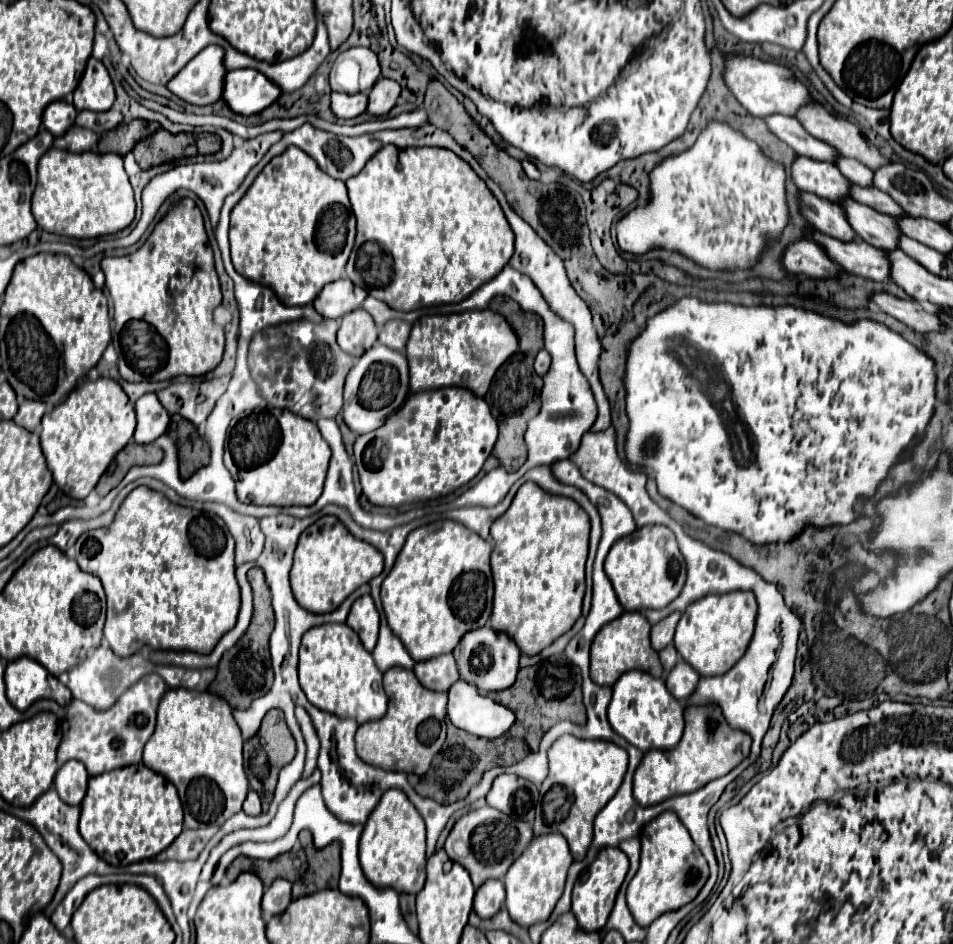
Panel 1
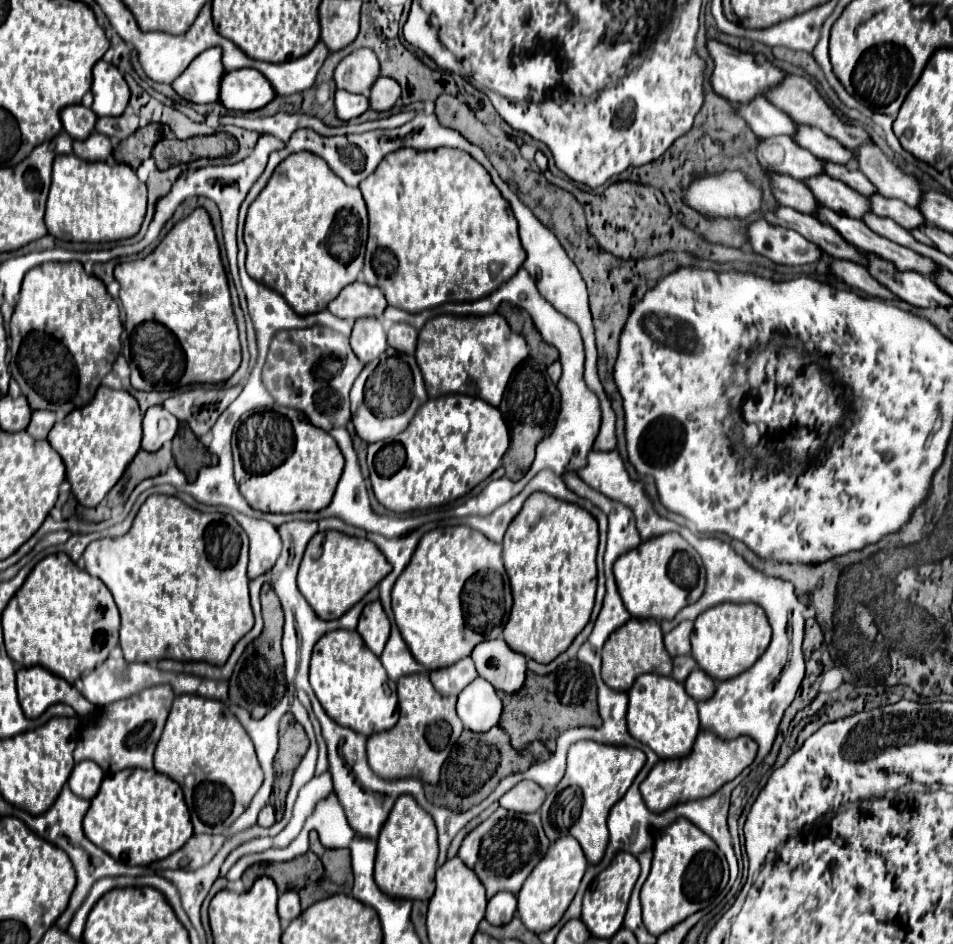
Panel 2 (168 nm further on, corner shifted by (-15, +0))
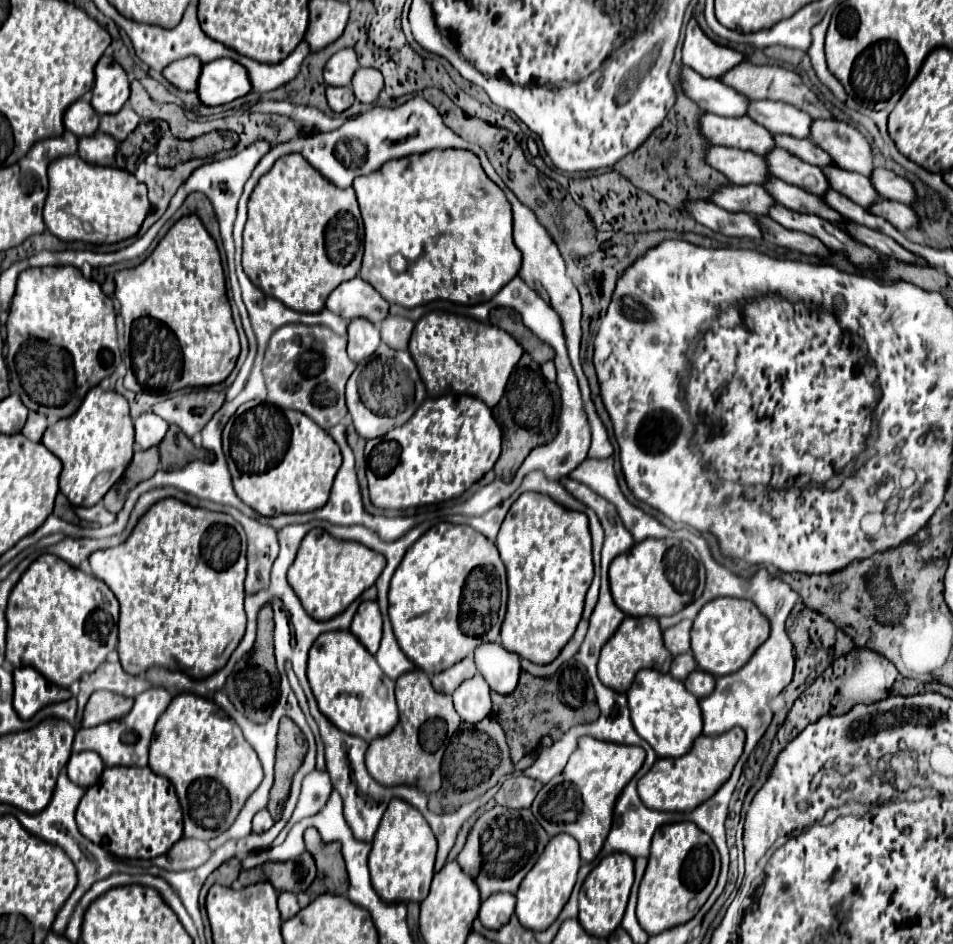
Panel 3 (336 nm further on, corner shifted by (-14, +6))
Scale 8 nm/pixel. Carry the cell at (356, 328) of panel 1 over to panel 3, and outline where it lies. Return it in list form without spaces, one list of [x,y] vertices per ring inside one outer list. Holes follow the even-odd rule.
[[[355,318],[349,322],[349,334],[347,334],[347,354],[353,362],[367,360],[379,346],[379,328],[373,326],[369,320]]]

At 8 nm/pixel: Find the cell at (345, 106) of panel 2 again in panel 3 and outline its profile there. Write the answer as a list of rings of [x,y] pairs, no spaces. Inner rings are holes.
[[[327,86],[325,88],[325,94],[327,94],[327,104],[333,112],[343,112],[347,110],[353,102],[355,102],[355,96],[353,96],[353,90],[347,86],[347,88],[335,88],[335,86]]]

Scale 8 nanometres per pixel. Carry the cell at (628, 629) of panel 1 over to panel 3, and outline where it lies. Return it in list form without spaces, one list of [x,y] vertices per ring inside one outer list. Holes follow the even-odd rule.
[[[625,616],[619,630],[607,640],[607,644],[601,650],[599,680],[607,688],[625,694],[639,670],[653,668],[653,670],[659,670],[659,672],[669,672],[669,664],[671,664],[671,654],[663,644],[657,618],[653,618],[653,616],[641,616],[641,618]]]

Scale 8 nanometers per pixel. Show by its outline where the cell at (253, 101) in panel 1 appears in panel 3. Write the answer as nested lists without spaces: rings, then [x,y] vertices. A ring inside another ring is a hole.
[[[219,58],[203,64],[197,94],[205,106],[221,106],[251,92],[249,76],[241,64],[231,58]]]

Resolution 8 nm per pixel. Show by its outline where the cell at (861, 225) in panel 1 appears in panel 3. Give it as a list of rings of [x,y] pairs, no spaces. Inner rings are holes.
[[[783,148],[771,150],[771,154],[767,154],[767,158],[763,158],[763,160],[765,160],[771,176],[785,180],[787,184],[799,186],[815,196],[821,196],[829,188],[829,182],[825,180],[823,172],[817,166],[811,166],[811,164],[795,158],[793,154],[789,154]]]

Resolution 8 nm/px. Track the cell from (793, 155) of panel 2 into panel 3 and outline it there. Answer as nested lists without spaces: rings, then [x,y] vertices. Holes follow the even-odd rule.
[[[705,112],[703,118],[699,118],[699,124],[701,134],[717,146],[753,150],[755,154],[767,154],[771,148],[775,148],[771,132],[751,118],[723,118]]]

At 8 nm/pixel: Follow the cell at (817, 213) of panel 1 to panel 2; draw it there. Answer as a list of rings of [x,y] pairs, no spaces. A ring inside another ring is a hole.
[[[770,174],[772,176],[772,190],[774,196],[780,200],[782,206],[790,206],[798,212],[804,212],[808,216],[816,216],[820,202],[814,198],[812,190],[798,180],[792,180],[786,174]]]

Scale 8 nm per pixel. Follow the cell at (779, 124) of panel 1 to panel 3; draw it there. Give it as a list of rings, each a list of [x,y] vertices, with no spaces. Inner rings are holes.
[[[681,66],[681,88],[705,112],[719,116],[745,116],[747,112],[747,96],[731,90],[715,78],[703,78],[687,66]]]

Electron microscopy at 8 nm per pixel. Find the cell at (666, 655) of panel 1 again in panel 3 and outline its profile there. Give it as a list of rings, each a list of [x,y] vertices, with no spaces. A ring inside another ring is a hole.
[[[687,652],[687,654],[679,654],[679,656],[673,658],[673,662],[671,662],[671,672],[669,672],[669,674],[671,674],[675,680],[685,680],[687,674],[691,674],[691,670],[695,670],[695,668],[697,668],[697,662],[695,662],[693,654]]]

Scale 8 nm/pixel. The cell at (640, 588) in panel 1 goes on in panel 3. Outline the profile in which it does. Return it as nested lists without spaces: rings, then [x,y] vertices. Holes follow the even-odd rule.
[[[643,540],[639,544],[635,544],[631,550],[627,550],[625,554],[617,556],[611,562],[609,568],[609,584],[611,584],[611,594],[615,604],[629,616],[673,616],[679,610],[683,610],[693,596],[691,594],[679,594],[671,582],[665,576],[665,564],[663,564],[663,556],[667,552],[667,544],[665,540]]]

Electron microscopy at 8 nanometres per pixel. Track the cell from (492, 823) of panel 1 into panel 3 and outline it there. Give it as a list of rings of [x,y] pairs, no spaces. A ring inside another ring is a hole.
[[[495,806],[475,822],[465,848],[457,856],[457,864],[475,880],[481,892],[481,900],[487,900],[495,892],[515,894],[521,880],[533,868],[547,842],[549,834],[539,826],[531,810],[511,810]]]

